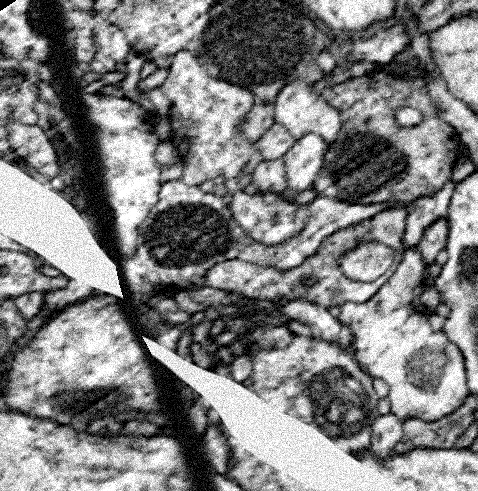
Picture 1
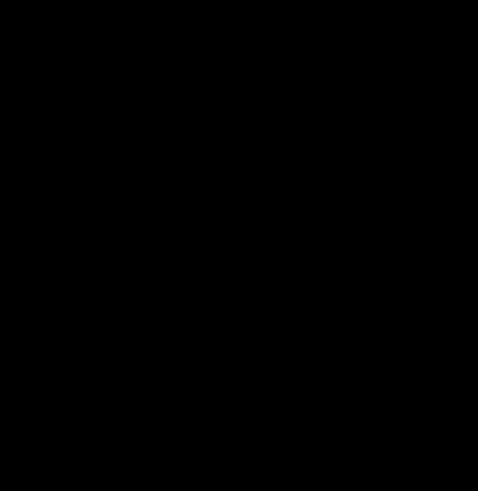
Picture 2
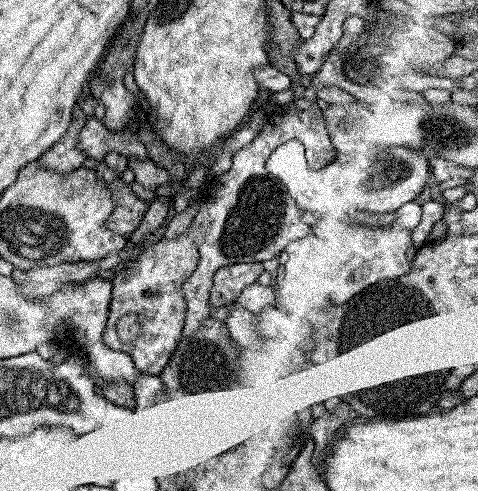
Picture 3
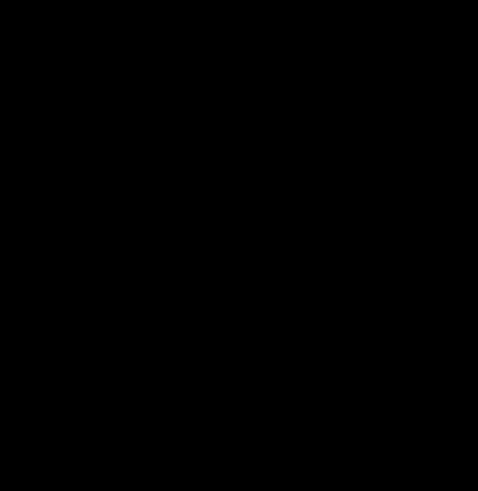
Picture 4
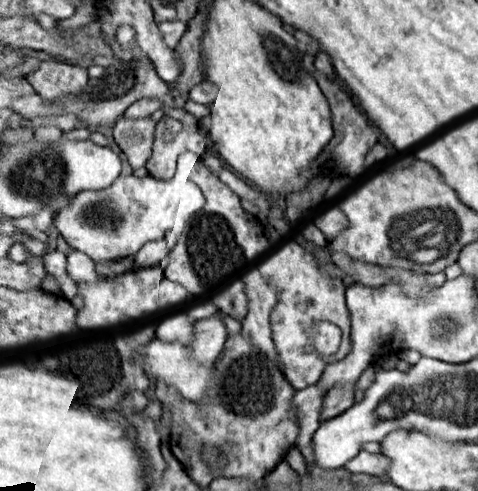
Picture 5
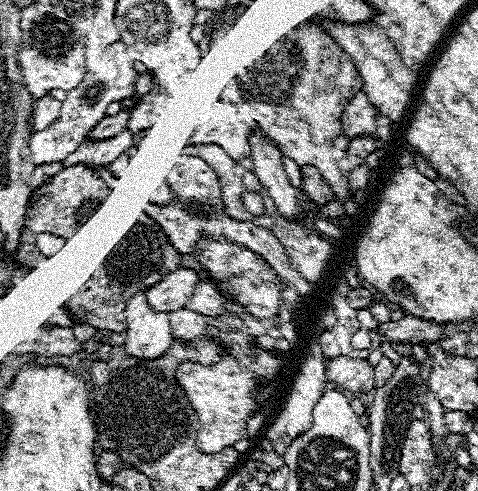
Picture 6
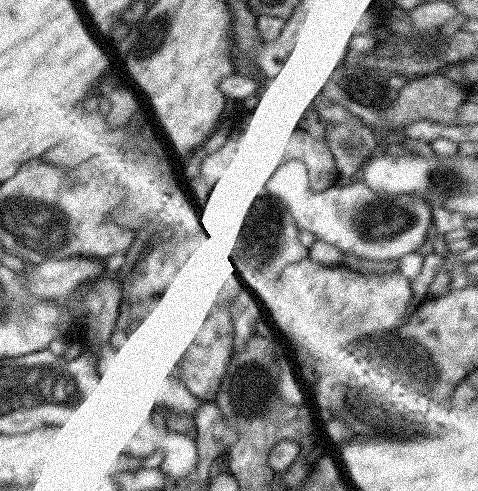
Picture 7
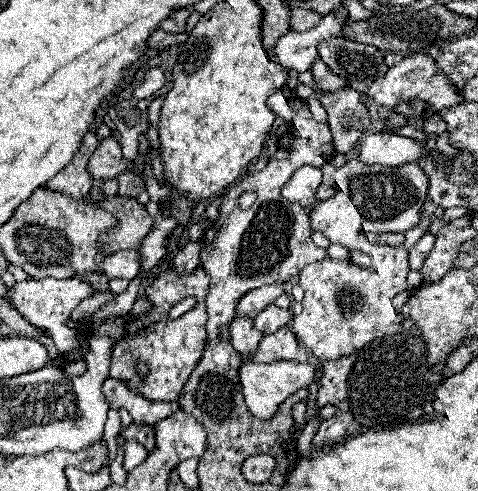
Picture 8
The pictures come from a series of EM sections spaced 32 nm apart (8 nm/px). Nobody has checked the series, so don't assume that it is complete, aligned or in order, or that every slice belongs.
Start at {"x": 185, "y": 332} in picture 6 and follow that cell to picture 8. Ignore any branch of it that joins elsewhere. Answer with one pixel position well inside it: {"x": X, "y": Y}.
{"x": 282, "y": 345}

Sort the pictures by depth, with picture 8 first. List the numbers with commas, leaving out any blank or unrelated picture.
8, 7, 3, 5, 1, 6

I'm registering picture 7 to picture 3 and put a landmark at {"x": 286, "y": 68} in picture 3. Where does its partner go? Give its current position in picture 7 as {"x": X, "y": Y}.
{"x": 253, "y": 74}

